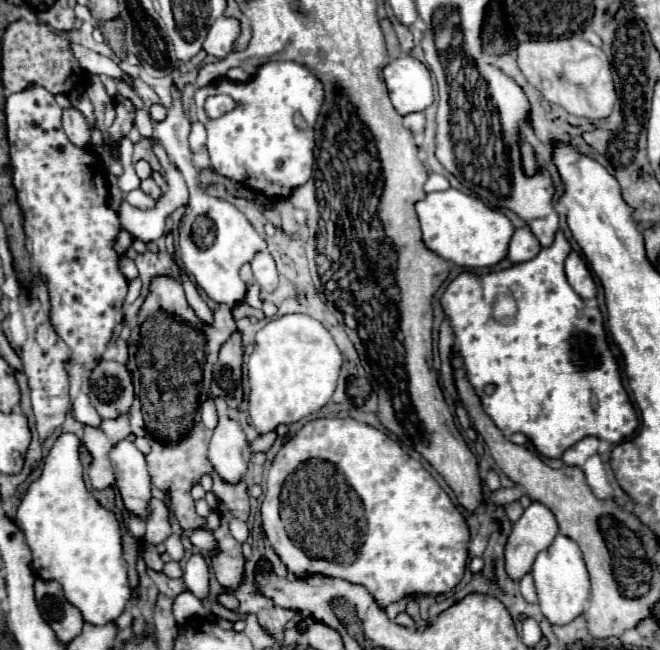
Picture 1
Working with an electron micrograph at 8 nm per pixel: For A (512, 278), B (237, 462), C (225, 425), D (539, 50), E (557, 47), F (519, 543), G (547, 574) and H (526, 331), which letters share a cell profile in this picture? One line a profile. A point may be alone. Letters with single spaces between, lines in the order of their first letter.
A H
B C
D E
F
G

